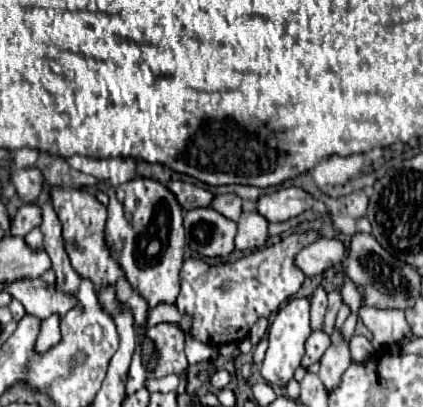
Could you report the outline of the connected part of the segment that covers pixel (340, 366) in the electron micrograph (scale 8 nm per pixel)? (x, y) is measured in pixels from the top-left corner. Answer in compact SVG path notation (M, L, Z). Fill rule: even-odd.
M334 329L330 333L330 347L324 351L320 357L320 379L326 389L334 389L340 381L340 375L346 371L346 367L352 363L350 351L348 351L348 341L342 335L340 329Z

